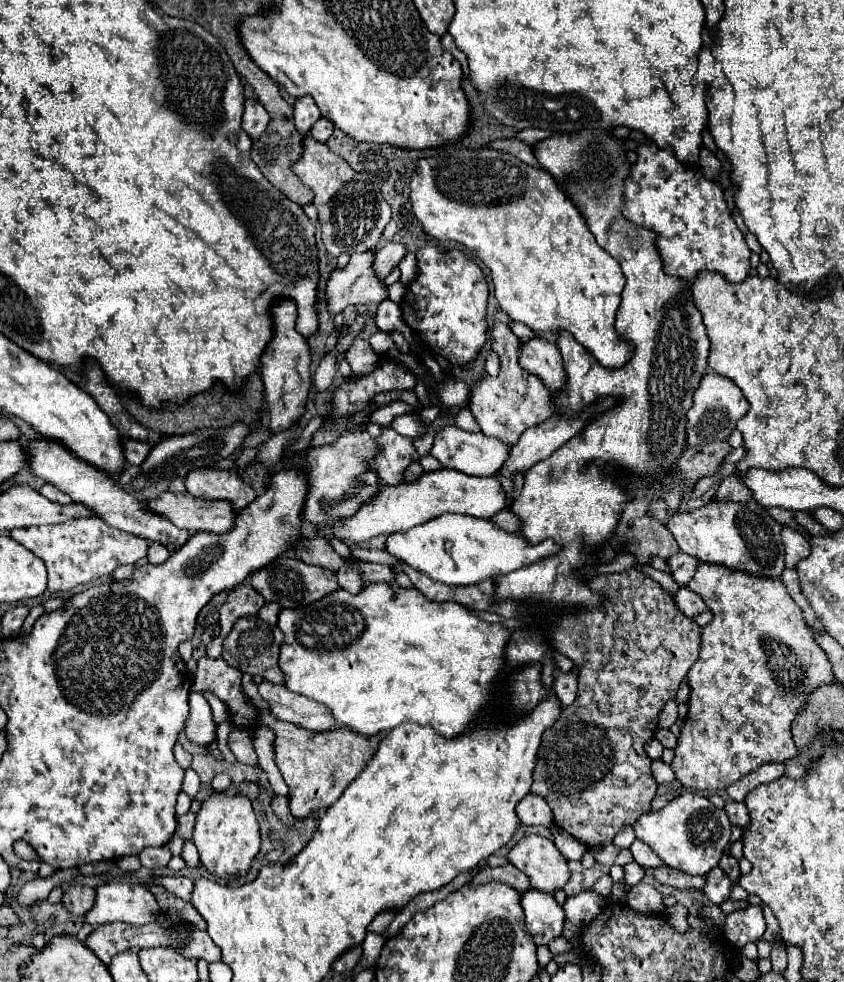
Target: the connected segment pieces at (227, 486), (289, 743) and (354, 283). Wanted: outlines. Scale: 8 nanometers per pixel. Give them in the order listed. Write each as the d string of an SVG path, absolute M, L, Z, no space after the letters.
M200 467L194 469L186 475L184 479L186 491L192 497L200 499L228 499L236 509L248 507L254 497L258 495L256 489L250 485L244 485L240 481L236 471L222 471L222 469L210 469L210 467Z
M262 711L258 717L258 725L266 725L274 731L274 761L290 787L290 811L296 819L308 817L314 809L330 807L344 789L362 773L366 763L376 753L380 741L386 733L378 733L376 737L360 737L350 729L338 727L324 733L308 731L300 725L286 723L276 719L270 711Z
M374 251L354 253L346 269L334 269L326 285L326 309L330 315L342 313L348 305L380 303L388 299L386 285L372 271Z

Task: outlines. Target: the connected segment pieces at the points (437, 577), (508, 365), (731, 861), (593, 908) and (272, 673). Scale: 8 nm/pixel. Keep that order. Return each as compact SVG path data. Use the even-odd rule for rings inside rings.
M440 515L412 529L392 533L384 549L398 561L408 563L410 567L428 575L434 581L446 585L472 585L476 581L494 575L506 575L520 567L532 565L544 557L558 553L560 547L552 539L544 539L538 545L530 545L514 533L496 529L496 525L486 519L464 515Z
M496 323L490 331L490 339L492 339L492 351L500 357L500 373L496 377L490 377L488 373L484 373L482 379L474 383L470 393L470 411L484 435L496 437L508 447L512 447L528 427L534 427L550 417L552 393L542 383L540 377L526 373L518 365L520 339L510 331L508 325Z
M722 855L722 859L719 861L719 866L732 877L732 879L736 879L736 877L740 876L739 864L734 857L730 857L730 855Z
M582 891L578 895L572 895L562 905L562 909L566 913L566 919L572 925L578 925L578 927L586 925L596 915L600 915L600 911L604 907L606 907L606 899L602 895L598 895L596 891Z
M240 617L234 625L232 631L224 639L224 649L222 649L222 659L234 667L240 669L242 673L250 673L252 677L260 675L262 679L270 683L282 685L284 675L278 669L278 645L280 645L282 633L276 625L268 625L258 617Z

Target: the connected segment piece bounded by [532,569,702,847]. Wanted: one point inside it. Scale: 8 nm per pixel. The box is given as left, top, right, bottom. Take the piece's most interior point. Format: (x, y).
(632, 654)

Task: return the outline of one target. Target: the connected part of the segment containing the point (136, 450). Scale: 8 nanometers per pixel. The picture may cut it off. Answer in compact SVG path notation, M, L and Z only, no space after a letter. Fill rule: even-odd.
M122 439L122 447L124 447L124 459L130 465L140 465L140 461L144 461L144 457L148 455L148 449L152 449L148 443L140 443L140 441L132 441L132 439Z

